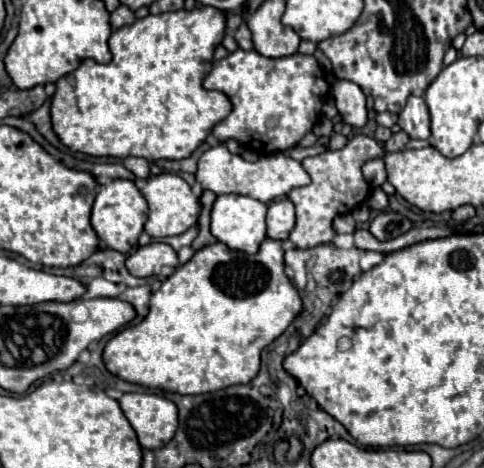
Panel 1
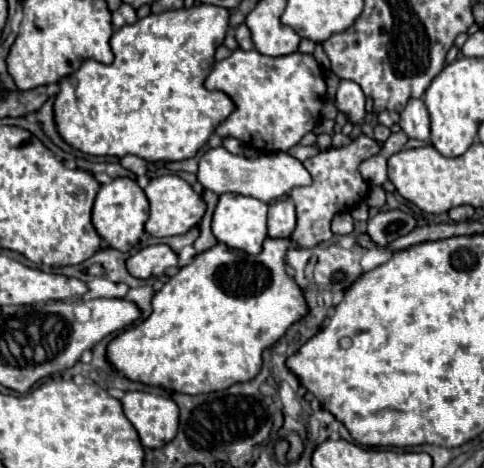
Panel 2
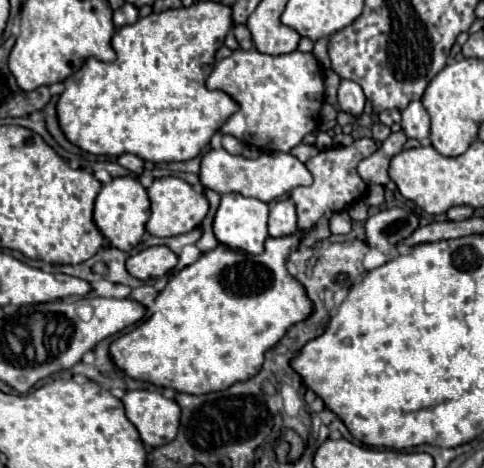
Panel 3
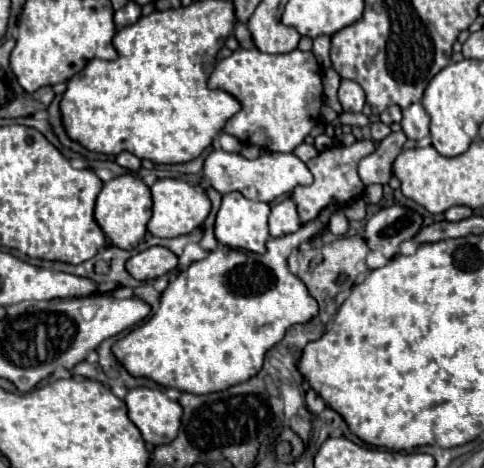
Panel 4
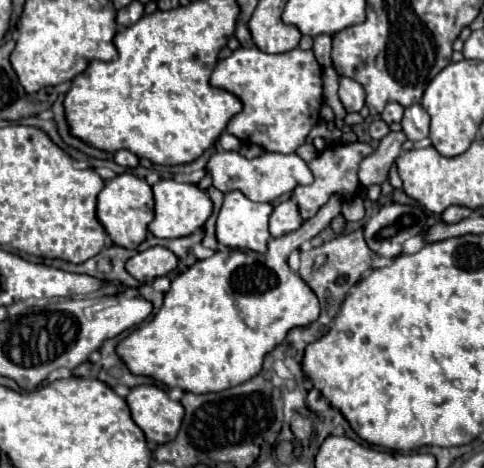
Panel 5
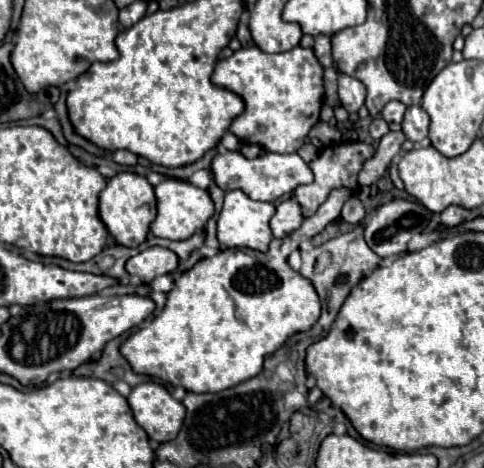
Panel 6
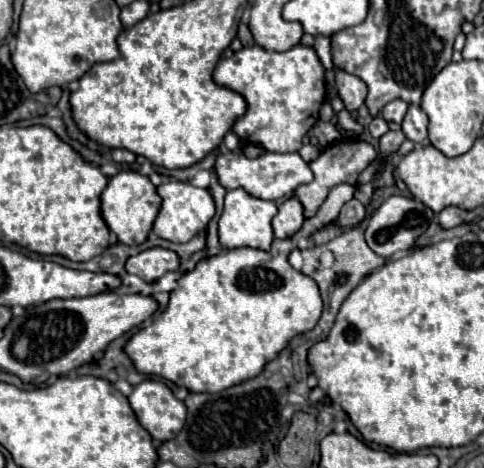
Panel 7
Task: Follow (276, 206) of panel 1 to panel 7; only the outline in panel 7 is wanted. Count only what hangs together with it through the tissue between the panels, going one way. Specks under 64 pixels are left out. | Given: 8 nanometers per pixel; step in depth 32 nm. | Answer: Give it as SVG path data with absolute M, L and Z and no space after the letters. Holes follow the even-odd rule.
M292 196L280 204L278 214L272 220L276 238L292 238L302 228L302 222L304 222L304 208L300 200Z

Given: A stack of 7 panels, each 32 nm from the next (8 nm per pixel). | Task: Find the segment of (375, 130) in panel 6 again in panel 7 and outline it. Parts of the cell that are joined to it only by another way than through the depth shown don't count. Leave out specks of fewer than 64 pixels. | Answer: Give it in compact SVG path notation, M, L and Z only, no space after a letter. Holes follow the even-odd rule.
M376 116L376 118L370 122L368 130L370 130L370 134L372 134L374 138L380 138L382 134L388 132L388 122L386 122L382 116Z

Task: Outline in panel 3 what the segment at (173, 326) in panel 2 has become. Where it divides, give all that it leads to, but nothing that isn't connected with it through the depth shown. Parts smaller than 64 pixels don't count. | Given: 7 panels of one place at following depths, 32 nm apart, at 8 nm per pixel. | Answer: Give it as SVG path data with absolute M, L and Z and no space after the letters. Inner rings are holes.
M306 232L268 238L264 254L258 256L218 244L218 248L206 252L200 260L168 280L166 288L156 298L156 312L148 320L137 324L134 330L112 342L112 360L136 380L146 380L186 394L220 392L236 382L250 380L260 372L264 352L272 348L292 324L306 320L314 312L314 302L304 292L304 286L286 270L288 254L302 242L304 236Z

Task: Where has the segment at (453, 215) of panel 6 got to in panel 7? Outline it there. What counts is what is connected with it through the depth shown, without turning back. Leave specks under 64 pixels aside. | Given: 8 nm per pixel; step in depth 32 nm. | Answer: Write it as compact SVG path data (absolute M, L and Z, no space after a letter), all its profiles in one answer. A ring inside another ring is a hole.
M448 206L444 208L440 214L438 214L438 222L442 228L454 228L454 226L460 226L466 218L466 212L460 210L460 208L454 208L454 206Z

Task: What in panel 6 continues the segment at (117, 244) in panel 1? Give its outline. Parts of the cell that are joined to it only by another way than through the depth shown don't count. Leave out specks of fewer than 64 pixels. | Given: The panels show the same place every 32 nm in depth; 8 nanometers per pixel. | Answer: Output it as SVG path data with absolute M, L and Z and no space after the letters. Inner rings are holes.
M134 172L116 174L114 178L108 180L106 188L100 194L100 218L118 244L136 248L138 244L142 244L146 240L150 224L156 218L154 186L146 180L146 176L140 176Z

